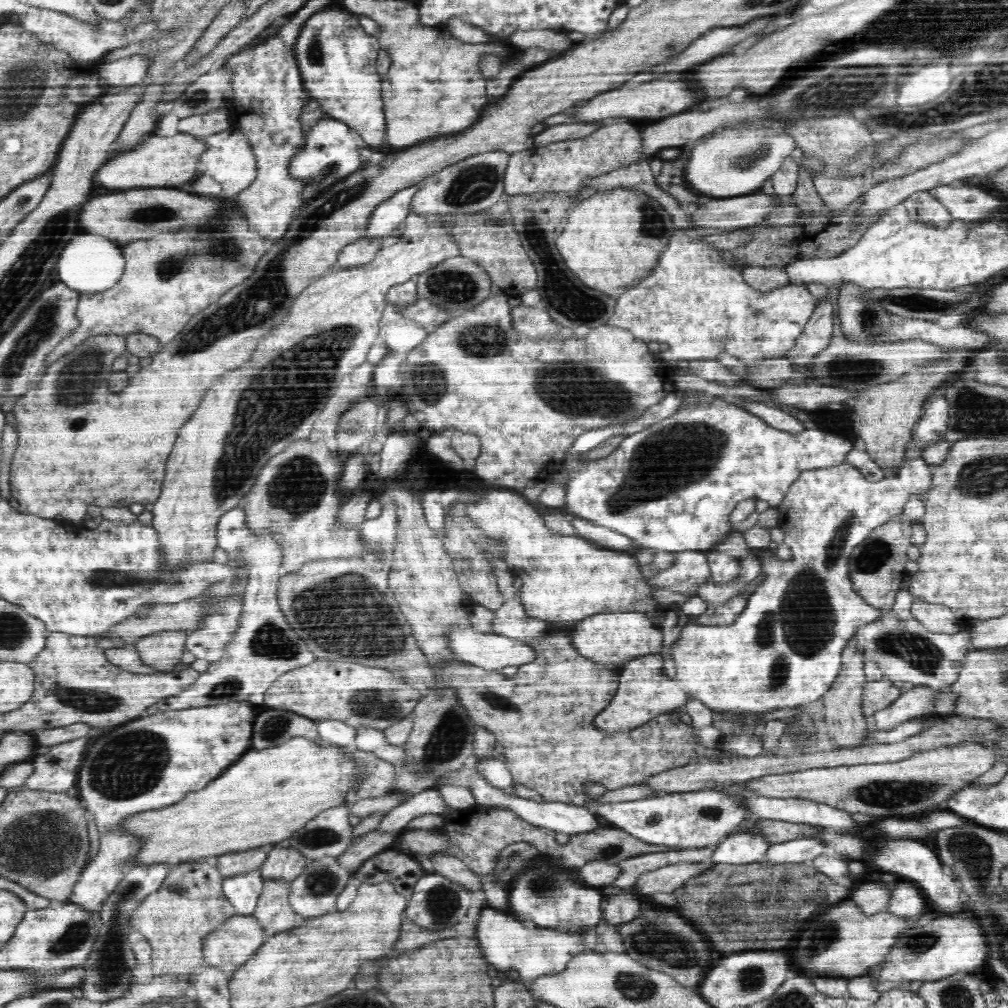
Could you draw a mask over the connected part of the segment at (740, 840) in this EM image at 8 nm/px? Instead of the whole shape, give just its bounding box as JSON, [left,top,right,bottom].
[711,830,769,864]

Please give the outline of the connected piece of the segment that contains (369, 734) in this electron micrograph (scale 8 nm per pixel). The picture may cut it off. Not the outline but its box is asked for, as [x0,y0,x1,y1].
[348,728,405,768]

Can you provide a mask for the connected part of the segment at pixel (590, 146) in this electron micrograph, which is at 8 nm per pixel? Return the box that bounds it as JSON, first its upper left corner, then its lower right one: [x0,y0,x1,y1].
[505,120,642,196]

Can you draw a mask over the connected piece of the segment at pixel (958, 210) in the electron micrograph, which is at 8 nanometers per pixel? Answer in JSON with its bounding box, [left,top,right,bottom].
[928,186,1002,222]

